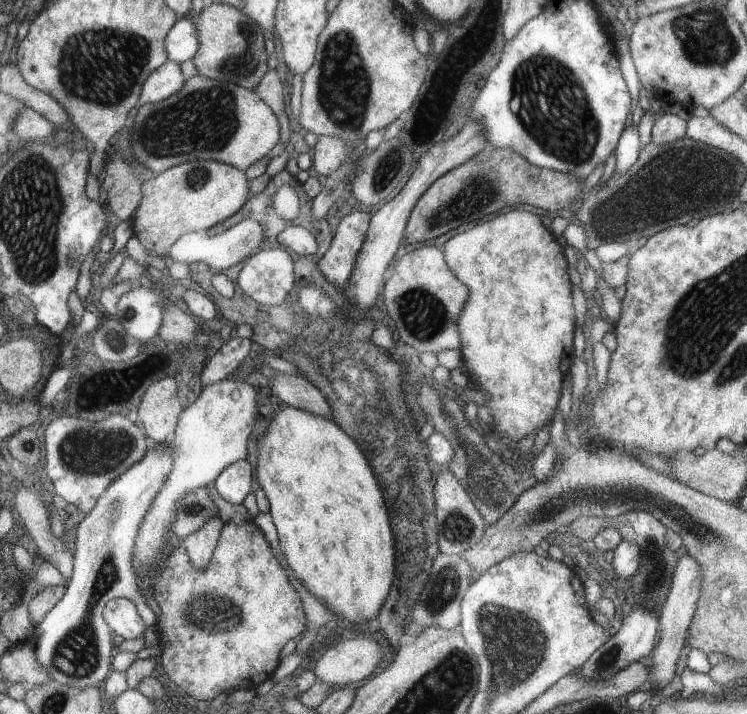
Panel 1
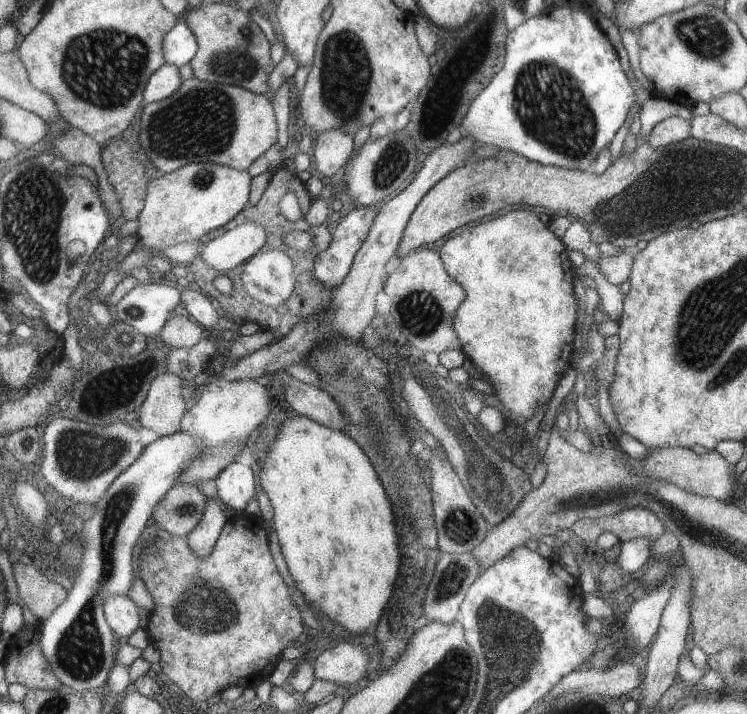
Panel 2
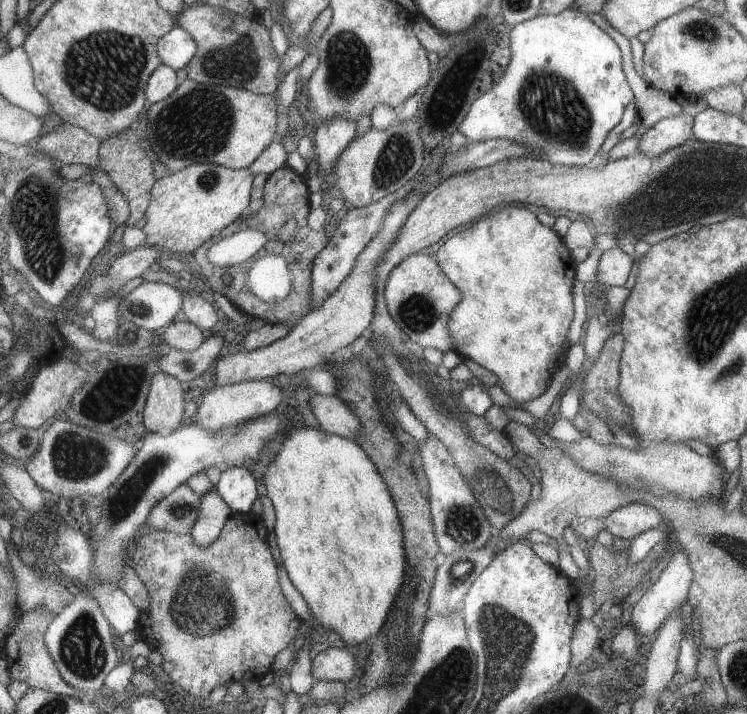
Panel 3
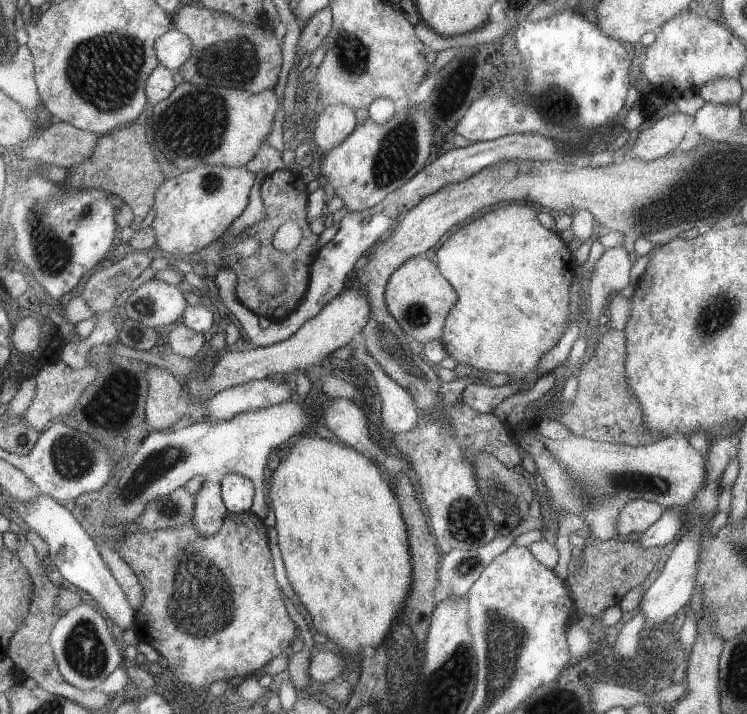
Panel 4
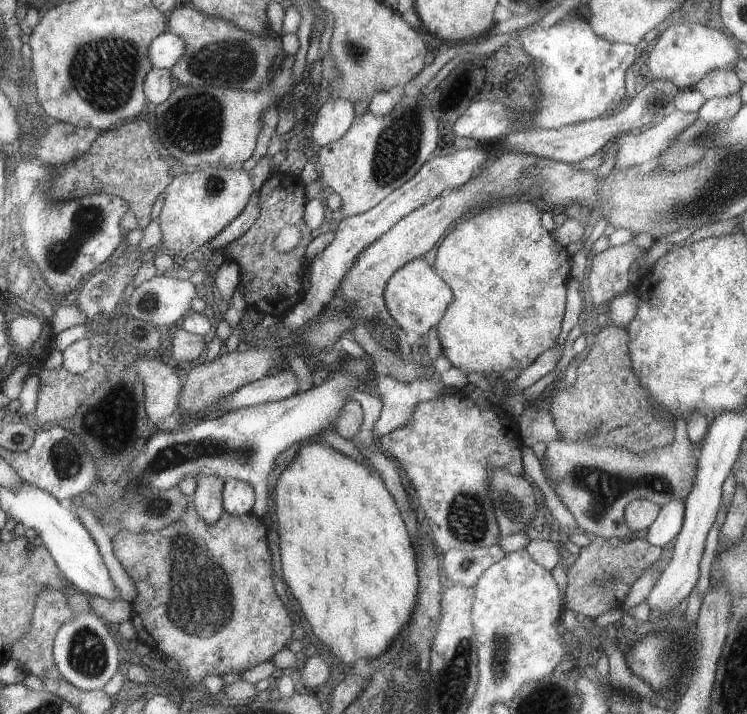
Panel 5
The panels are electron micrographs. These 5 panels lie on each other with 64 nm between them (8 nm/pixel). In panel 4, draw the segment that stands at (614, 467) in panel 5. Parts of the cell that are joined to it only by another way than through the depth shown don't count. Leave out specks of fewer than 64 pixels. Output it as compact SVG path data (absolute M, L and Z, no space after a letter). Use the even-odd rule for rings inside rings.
M675 432L650 445L636 447L624 444L611 444L588 438L569 438L540 440L549 454L561 462L567 474L583 488L583 492L595 500L593 506L577 512L579 520L589 526L589 534L595 539L607 541L617 532L617 516L627 501L643 499L669 506L685 508L691 498L706 481L706 459L699 455L689 442L688 436Z

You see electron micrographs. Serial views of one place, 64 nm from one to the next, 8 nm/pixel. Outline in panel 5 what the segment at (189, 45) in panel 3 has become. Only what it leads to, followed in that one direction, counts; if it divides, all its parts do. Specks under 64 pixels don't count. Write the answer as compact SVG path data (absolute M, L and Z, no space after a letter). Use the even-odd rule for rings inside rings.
M163 31L150 42L149 55L154 67L170 70L171 66L181 58L185 50L185 42L180 36Z

